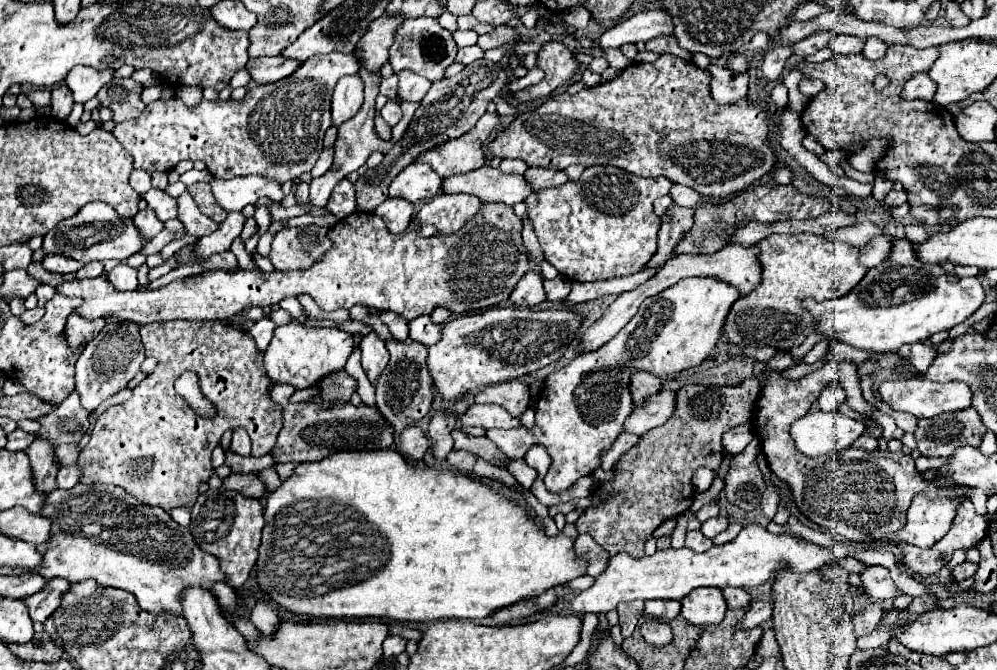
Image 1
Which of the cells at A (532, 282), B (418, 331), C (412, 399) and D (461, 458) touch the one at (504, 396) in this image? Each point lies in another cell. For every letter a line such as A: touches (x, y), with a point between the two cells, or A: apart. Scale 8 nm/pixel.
A: apart
B: apart
C: apart
D: apart

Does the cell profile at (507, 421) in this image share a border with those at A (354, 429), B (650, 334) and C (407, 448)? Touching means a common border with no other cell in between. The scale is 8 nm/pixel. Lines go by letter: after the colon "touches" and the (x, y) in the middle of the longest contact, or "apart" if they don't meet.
A: apart
B: touches (504, 429)
C: apart

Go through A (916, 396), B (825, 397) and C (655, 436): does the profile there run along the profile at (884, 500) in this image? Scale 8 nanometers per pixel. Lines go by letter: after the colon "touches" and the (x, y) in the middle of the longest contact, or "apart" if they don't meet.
A: apart
B: touches (820, 393)
C: touches (754, 404)

